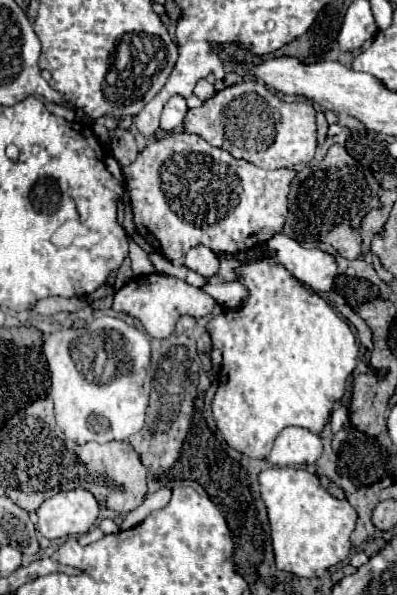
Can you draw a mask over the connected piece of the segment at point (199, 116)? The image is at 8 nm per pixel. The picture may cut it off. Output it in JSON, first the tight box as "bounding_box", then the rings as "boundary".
{"bounding_box":[182,79,316,169],"boundary":[[[256,79],[242,81],[232,87],[224,87],[222,91],[216,91],[210,99],[206,99],[202,107],[188,109],[182,129],[186,133],[200,135],[212,147],[224,149],[236,159],[246,159],[254,163],[256,167],[264,167],[264,169],[306,165],[314,157],[314,151],[316,151],[316,111],[314,107],[306,101],[278,99],[274,91],[266,89],[266,85],[262,85],[262,81],[256,81]]]}

